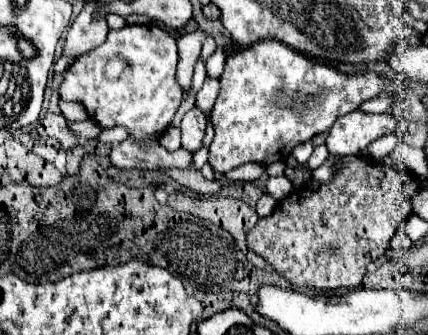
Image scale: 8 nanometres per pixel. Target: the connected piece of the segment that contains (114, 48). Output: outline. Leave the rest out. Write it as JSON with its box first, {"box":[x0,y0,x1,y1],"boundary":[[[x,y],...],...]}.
{"box":[60,25,182,139],"boundary":[[[126,25],[124,29],[110,31],[108,39],[100,47],[76,57],[76,61],[64,73],[60,97],[68,101],[80,101],[86,107],[90,119],[94,119],[104,129],[124,125],[130,131],[130,137],[158,139],[160,131],[168,127],[182,103],[182,91],[176,83],[176,63],[176,41],[164,29],[158,25]]]}

